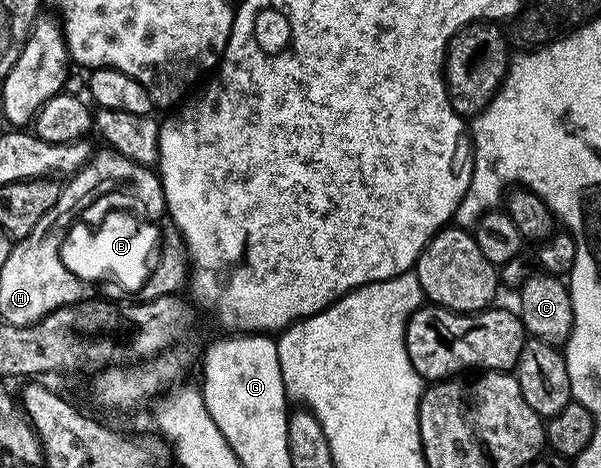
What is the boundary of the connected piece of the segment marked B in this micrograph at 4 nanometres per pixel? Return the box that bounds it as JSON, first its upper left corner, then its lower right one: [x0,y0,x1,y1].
[60,208,160,293]

